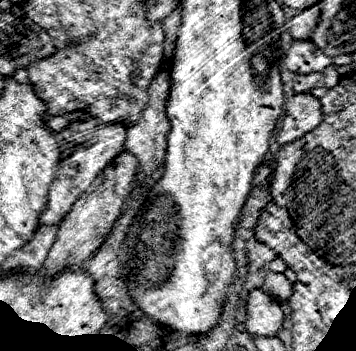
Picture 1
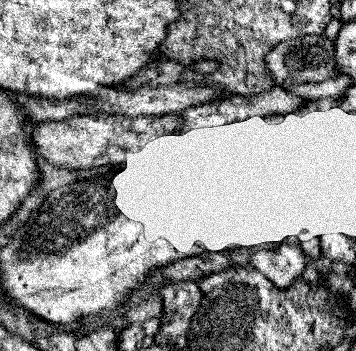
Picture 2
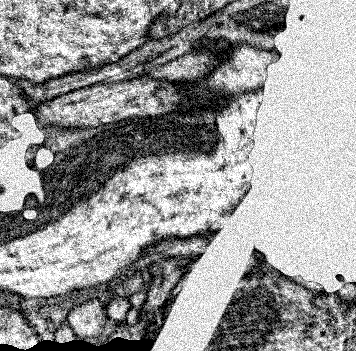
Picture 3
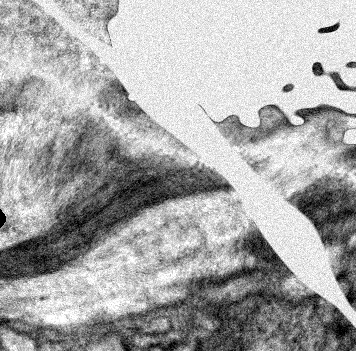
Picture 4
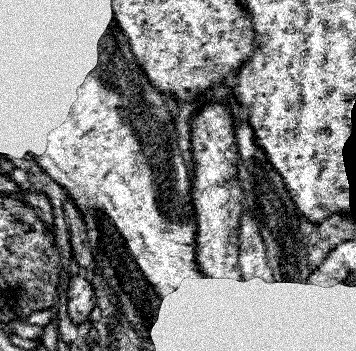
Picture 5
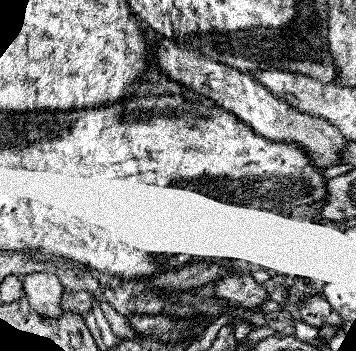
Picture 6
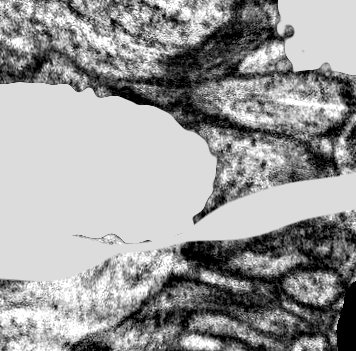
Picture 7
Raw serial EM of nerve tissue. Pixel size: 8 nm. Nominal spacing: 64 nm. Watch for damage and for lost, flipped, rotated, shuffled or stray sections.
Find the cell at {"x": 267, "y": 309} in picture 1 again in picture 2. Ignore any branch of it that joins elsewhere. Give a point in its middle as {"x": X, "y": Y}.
{"x": 97, "y": 350}

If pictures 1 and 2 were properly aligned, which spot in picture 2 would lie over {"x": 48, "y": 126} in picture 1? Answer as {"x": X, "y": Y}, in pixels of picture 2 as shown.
{"x": 142, "y": 54}

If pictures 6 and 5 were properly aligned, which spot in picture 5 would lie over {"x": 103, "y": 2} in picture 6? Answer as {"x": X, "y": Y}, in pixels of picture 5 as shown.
{"x": 235, "y": 50}

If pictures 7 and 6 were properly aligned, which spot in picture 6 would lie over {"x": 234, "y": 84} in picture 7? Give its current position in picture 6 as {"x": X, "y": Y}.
{"x": 265, "y": 93}

